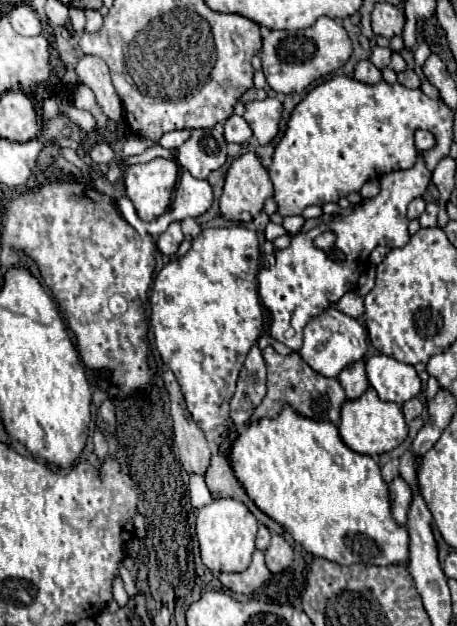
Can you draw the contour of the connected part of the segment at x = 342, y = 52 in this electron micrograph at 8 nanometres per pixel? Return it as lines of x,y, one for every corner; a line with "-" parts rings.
320,16
310,28
288,32
288,30
272,30
266,36
260,58
262,58
262,72
266,76
268,86
280,94
294,94
302,92
306,86
316,82
318,78
338,70
348,62
352,56
352,42
342,28
340,22

